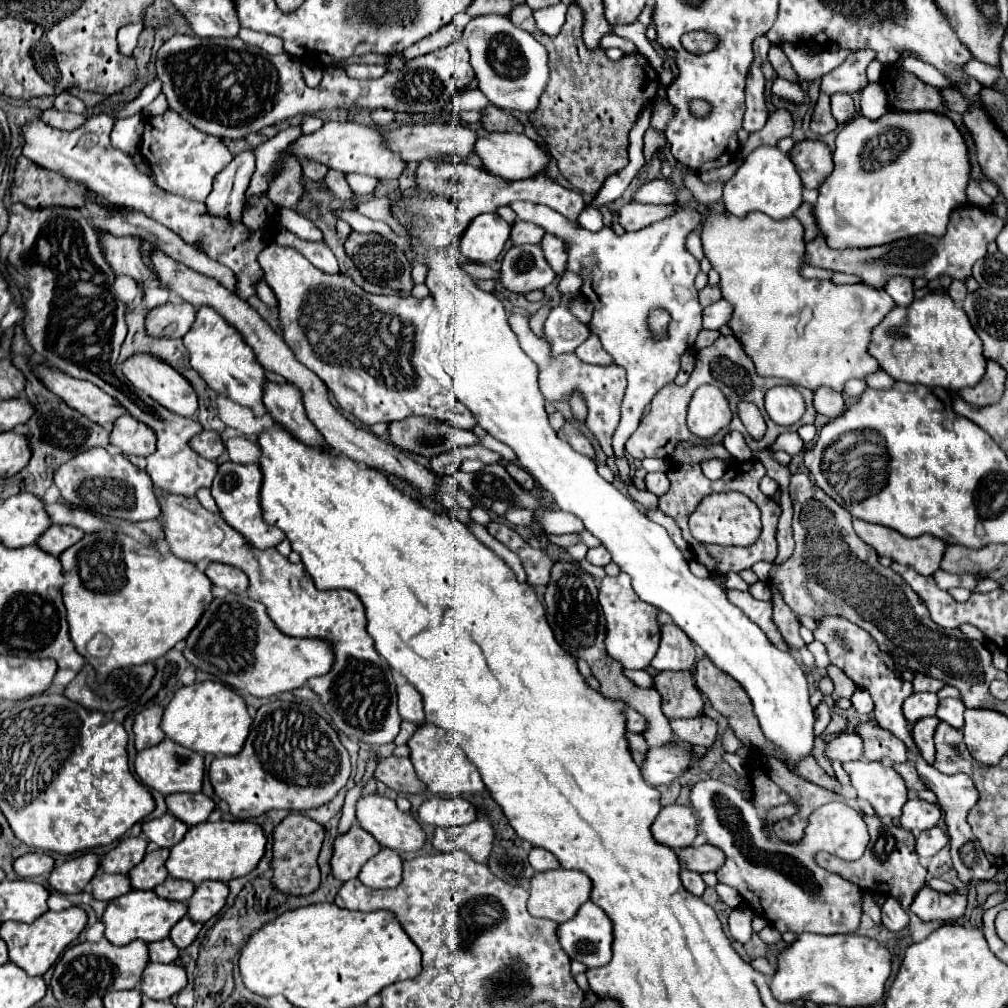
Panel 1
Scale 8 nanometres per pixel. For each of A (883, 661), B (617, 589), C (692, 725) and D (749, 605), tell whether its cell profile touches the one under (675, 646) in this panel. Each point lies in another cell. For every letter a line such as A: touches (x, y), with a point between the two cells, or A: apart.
A: apart
B: touches (658, 645)
C: apart
D: apart

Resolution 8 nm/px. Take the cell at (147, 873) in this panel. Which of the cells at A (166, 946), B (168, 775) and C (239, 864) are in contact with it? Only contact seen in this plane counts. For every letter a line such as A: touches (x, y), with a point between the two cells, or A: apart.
A: apart
B: apart
C: touches (165, 862)

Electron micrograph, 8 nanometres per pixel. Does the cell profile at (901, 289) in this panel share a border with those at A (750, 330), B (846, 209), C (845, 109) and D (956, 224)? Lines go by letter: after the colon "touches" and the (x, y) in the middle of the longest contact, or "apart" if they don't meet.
A: touches (890, 296)
B: apart
C: apart
D: touches (897, 276)

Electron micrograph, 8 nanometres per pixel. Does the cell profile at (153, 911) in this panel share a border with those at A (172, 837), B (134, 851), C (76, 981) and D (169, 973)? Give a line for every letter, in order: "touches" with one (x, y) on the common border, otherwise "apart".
A: apart
B: apart
C: touches (125, 944)
D: apart

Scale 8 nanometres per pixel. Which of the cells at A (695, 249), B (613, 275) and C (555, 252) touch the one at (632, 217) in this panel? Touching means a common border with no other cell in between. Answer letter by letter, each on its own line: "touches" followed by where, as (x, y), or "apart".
A: apart
B: touches (654, 221)
C: apart

